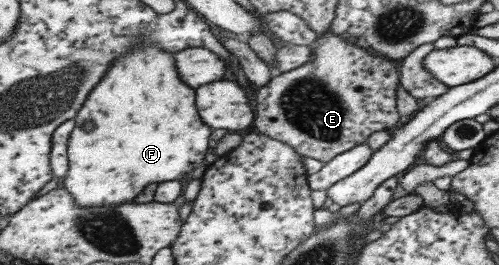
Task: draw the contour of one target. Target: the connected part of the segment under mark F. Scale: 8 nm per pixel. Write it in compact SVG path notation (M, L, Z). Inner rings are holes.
M146 41L136 48L114 62L108 77L96 85L94 93L89 93L90 101L86 101L82 113L75 117L78 129L74 129L70 138L70 173L63 178L63 186L74 195L78 207L124 205L124 201L134 201L152 183L174 181L192 173L212 150L212 129L198 115L196 91L176 71L176 55Z

